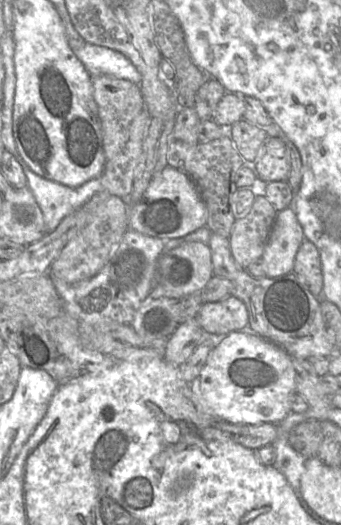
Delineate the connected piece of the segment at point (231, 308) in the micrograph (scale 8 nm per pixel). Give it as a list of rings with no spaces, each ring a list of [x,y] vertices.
[[[230,295],[218,302],[203,303],[197,322],[206,333],[225,336],[233,331],[248,330],[249,317],[245,304]]]

